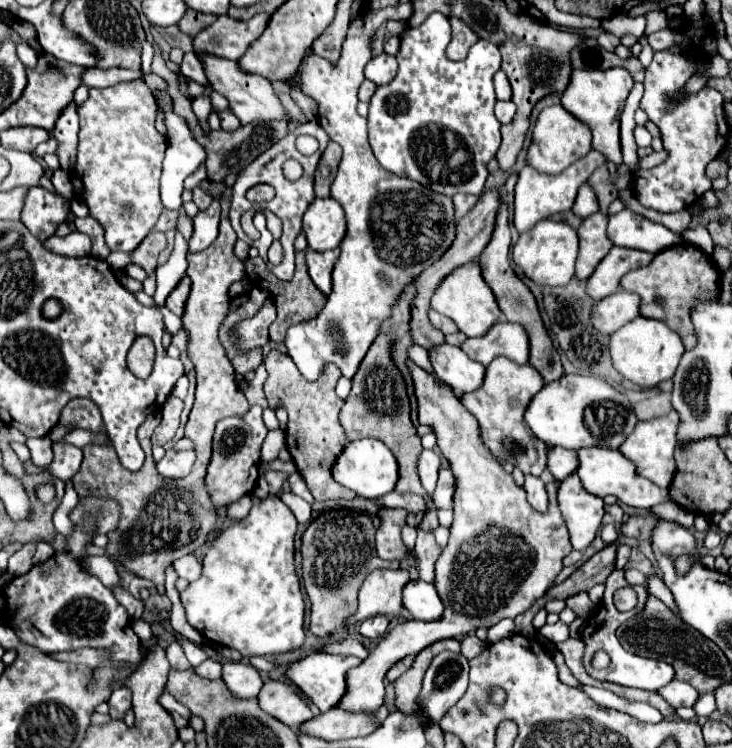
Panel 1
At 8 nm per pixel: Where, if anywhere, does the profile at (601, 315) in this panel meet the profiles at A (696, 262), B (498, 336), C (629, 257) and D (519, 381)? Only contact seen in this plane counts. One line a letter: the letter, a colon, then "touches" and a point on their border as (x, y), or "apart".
A: touches (634, 294)
B: apart
C: touches (608, 295)
D: apart

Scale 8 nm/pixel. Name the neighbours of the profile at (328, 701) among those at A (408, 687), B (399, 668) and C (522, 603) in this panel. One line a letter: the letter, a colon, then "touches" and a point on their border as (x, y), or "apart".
A: apart
B: apart
C: touches (345, 683)

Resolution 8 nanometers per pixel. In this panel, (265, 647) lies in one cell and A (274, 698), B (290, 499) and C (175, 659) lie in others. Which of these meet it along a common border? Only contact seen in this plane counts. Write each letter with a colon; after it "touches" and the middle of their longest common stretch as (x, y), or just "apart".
A: apart
B: touches (288, 507)
C: apart

